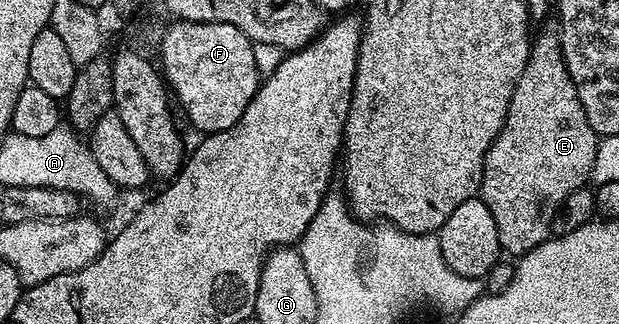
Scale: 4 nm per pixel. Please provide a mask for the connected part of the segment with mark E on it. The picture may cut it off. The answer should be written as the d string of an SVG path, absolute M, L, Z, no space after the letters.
M556 29L545 30L538 38L536 35L532 39L529 59L523 68L523 76L519 76L515 84L503 128L485 153L479 197L487 204L491 216L495 216L499 244L506 255L520 256L549 241L553 234L553 217L563 200L567 200L575 188L586 185L592 179L598 141L599 137L592 130L580 103L579 92L567 72L560 33Z

